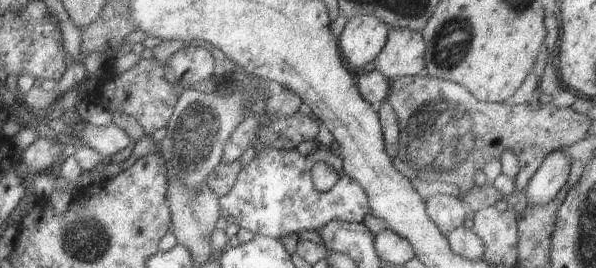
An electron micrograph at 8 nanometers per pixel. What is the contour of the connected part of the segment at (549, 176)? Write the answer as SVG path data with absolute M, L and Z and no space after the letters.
M563 149L549 153L527 186L528 204L547 204L555 199L557 192L567 184L571 171L571 160Z

